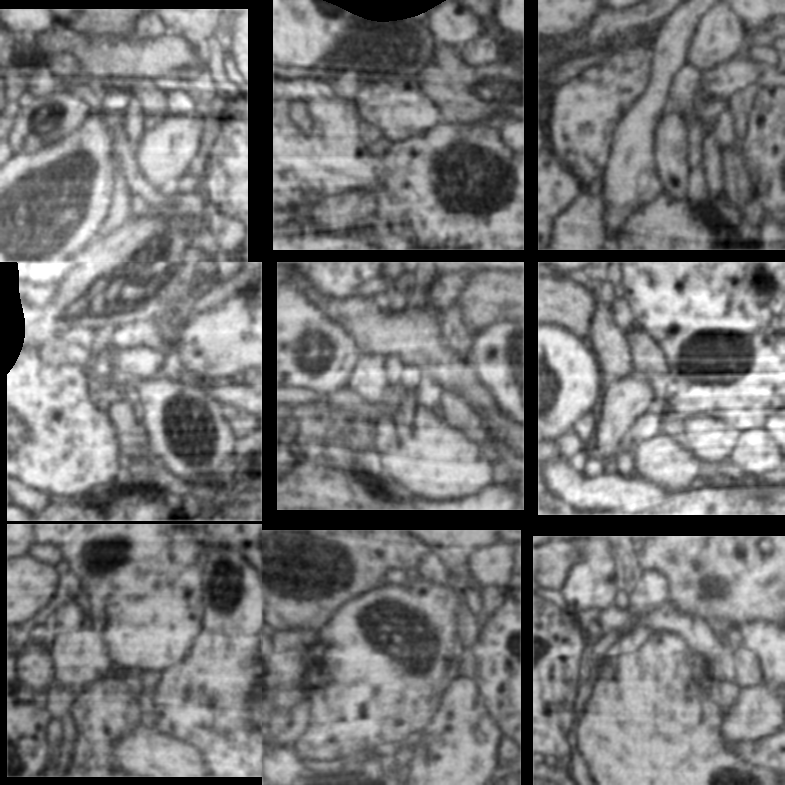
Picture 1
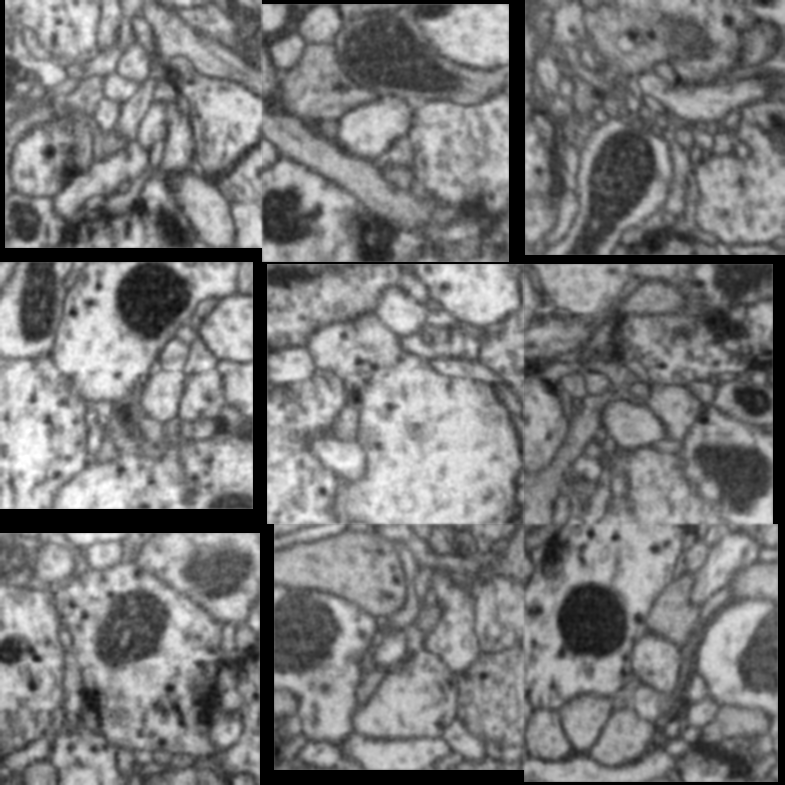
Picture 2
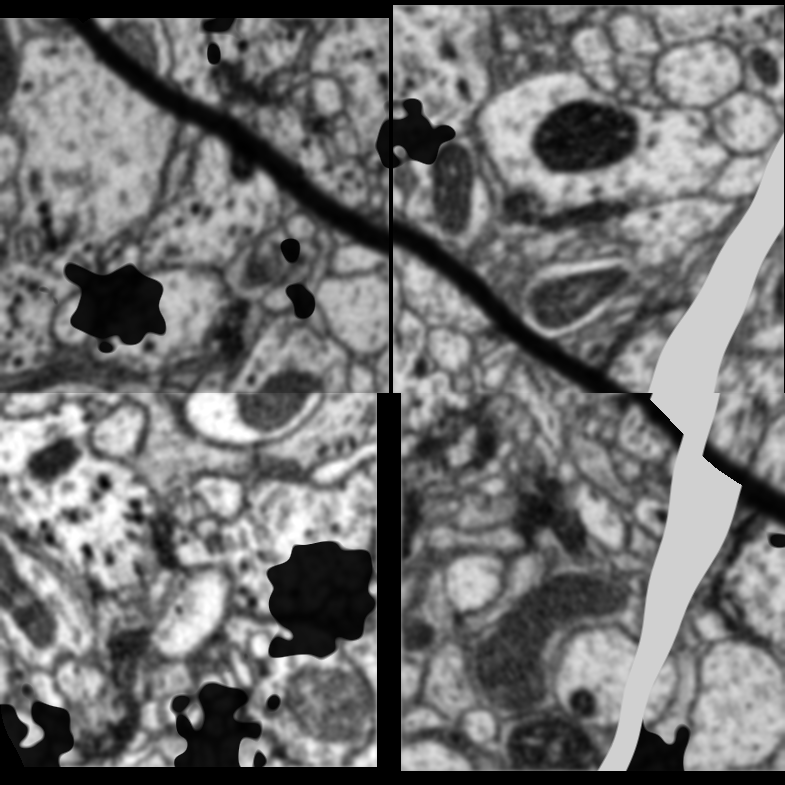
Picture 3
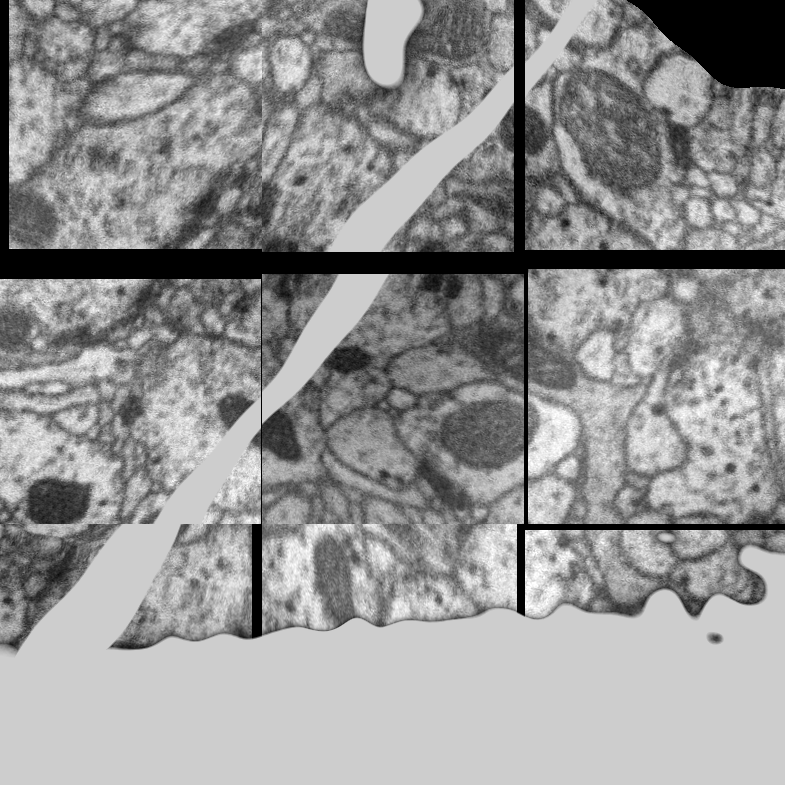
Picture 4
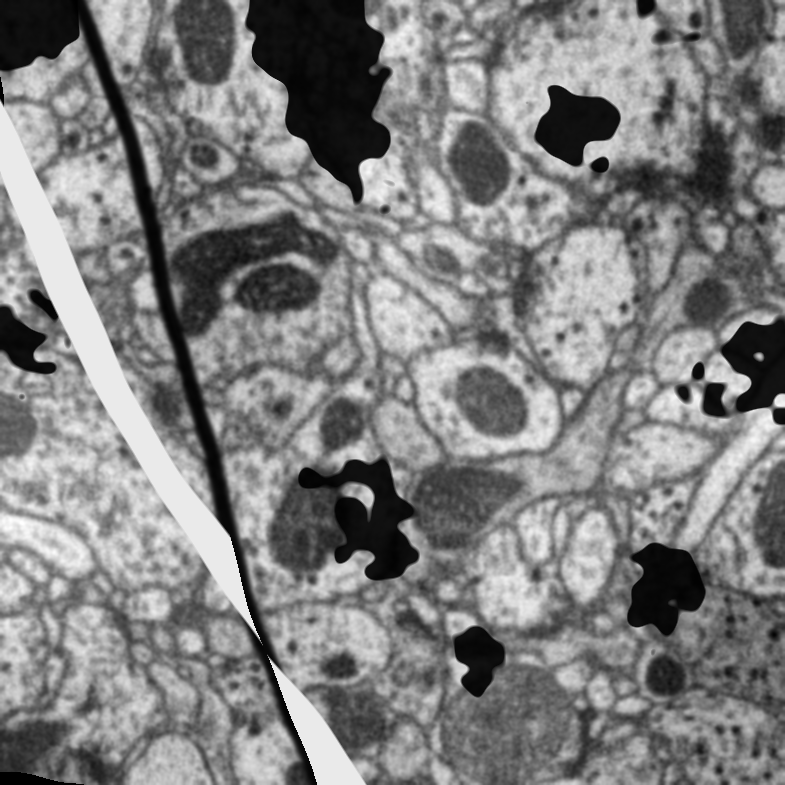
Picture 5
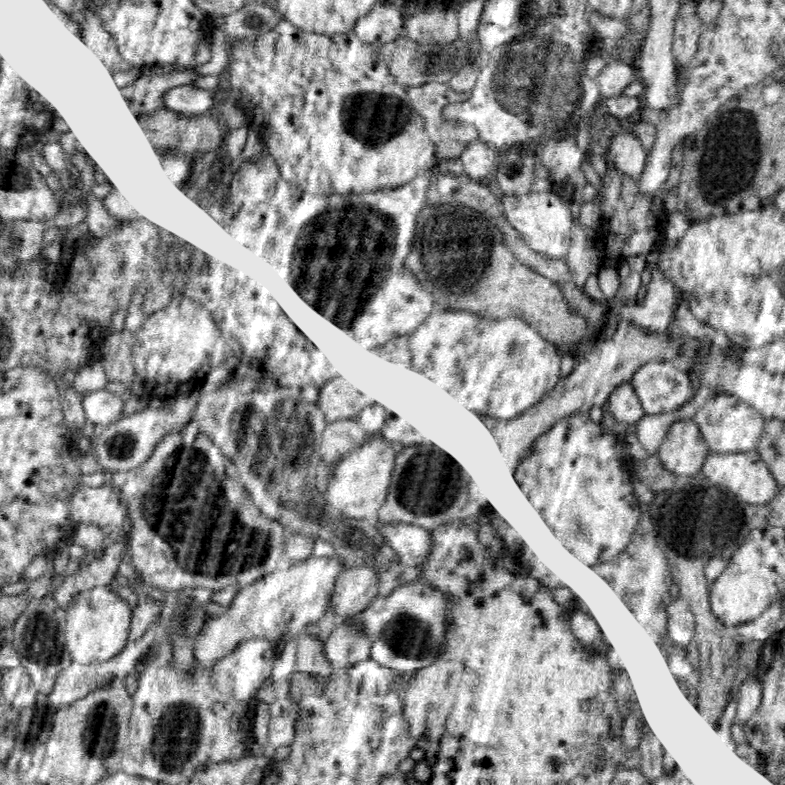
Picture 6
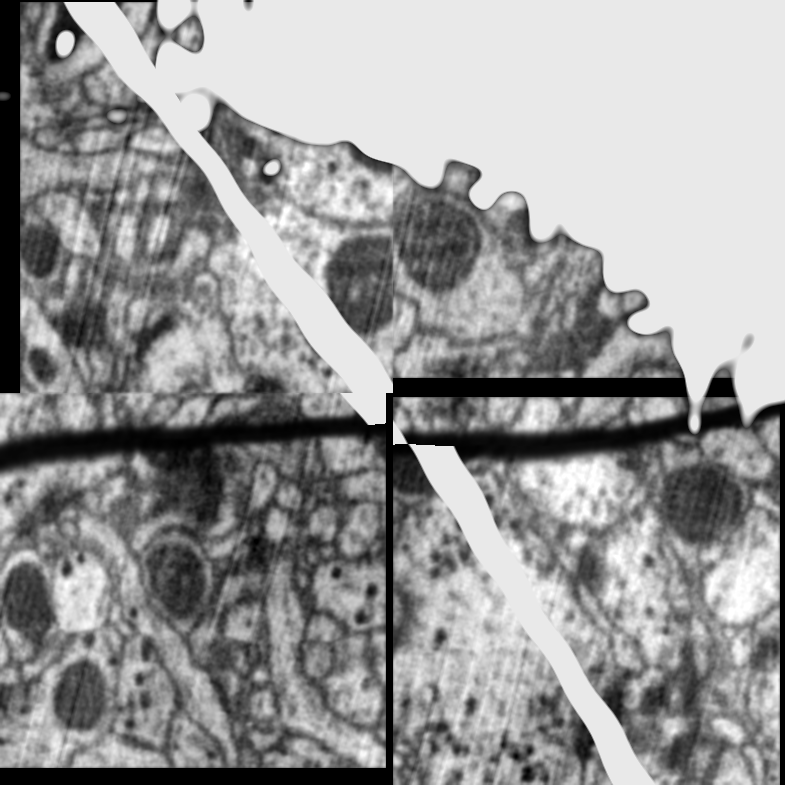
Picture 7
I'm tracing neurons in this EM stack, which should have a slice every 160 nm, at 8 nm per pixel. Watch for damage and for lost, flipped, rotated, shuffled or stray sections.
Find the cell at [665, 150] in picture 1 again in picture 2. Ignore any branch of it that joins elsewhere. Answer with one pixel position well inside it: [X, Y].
[152, 126]

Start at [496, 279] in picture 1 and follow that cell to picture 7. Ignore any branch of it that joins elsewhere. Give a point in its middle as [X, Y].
[328, 411]

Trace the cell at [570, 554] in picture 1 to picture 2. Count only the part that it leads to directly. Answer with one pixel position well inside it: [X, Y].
[1, 557]

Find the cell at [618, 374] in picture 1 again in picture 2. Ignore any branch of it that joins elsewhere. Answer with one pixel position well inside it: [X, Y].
[722, 562]

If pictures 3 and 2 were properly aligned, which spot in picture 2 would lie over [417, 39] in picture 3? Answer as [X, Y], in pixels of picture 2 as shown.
[28, 454]

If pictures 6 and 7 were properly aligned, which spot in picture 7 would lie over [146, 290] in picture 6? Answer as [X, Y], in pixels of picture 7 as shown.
[166, 310]

